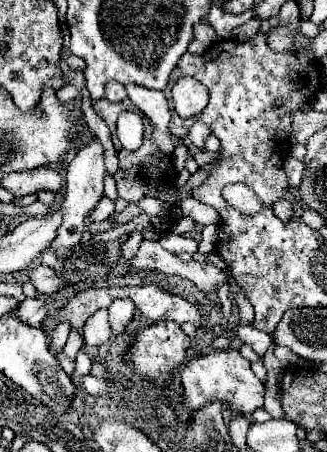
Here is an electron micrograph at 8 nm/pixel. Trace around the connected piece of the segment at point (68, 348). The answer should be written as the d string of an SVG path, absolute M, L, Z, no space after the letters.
M74 328L74 330L70 330L68 342L66 342L66 346L64 346L64 356L66 356L66 358L70 358L70 360L74 360L74 358L76 358L76 354L78 354L78 350L80 350L82 346L84 346L82 332L78 332L76 328Z

